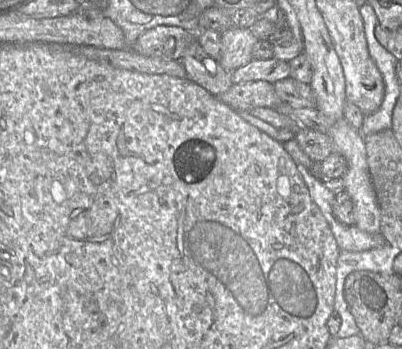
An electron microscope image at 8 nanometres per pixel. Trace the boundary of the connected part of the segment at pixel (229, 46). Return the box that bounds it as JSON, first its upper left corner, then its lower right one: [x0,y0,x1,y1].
[219,28,258,73]

